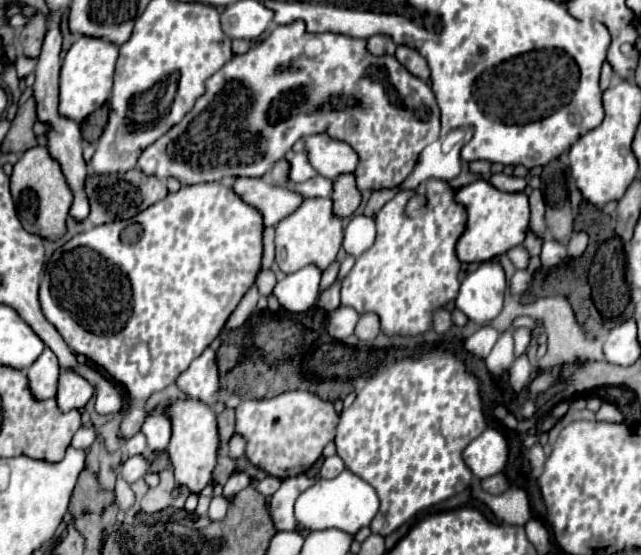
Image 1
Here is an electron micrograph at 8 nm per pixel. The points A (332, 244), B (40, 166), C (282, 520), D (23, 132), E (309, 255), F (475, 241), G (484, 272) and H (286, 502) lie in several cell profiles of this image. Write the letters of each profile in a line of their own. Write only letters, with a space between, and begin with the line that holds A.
A E
B
C H
D
F
G

